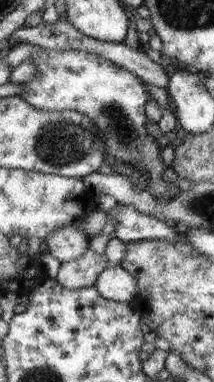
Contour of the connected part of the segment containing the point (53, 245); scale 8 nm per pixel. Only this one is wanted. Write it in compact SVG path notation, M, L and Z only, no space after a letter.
M64 226L47 239L48 251L61 262L72 262L89 248L90 237L74 226Z

